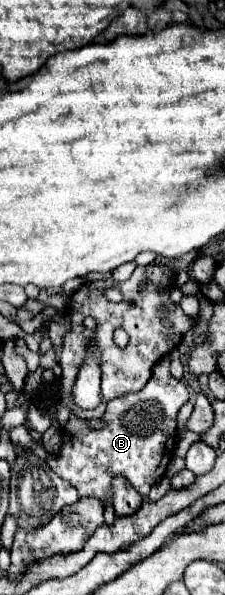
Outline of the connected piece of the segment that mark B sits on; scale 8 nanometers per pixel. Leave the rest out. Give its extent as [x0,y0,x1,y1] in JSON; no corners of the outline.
[48,357,189,499]

